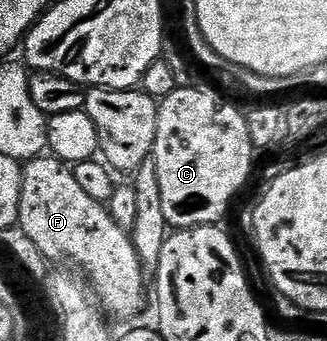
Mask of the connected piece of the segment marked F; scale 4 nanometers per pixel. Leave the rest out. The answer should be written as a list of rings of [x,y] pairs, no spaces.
[[[40,156],[30,159],[23,166],[23,187],[17,226],[37,244],[44,259],[64,258],[75,266],[83,266],[82,273],[89,279],[100,307],[112,319],[135,318],[146,308],[147,298],[149,302],[149,278],[137,256],[137,248],[133,248],[129,231],[121,228],[117,220],[113,220],[104,203],[93,200],[93,196],[87,195],[81,189],[81,184],[77,184],[75,171],[68,163],[61,162],[54,156]]]

